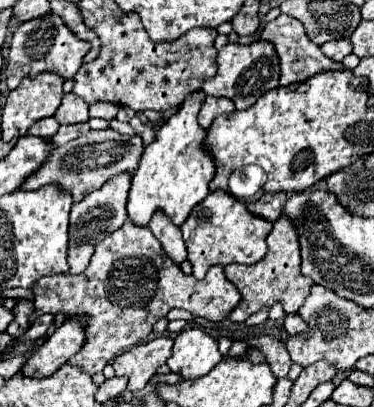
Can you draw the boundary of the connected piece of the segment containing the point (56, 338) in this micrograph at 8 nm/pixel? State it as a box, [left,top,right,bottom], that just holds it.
[22,318,84,378]

